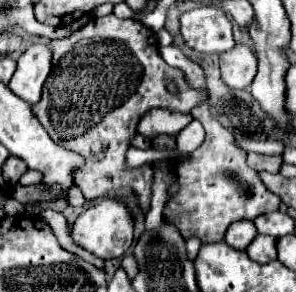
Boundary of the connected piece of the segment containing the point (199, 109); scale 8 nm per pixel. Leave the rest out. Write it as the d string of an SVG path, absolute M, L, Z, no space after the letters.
M176 45L160 47L162 59L170 67L178 67L184 71L184 79L190 81L194 89L202 89L206 93L206 101L198 103L190 113L198 119L206 129L206 141L190 153L190 161L182 163L182 189L174 195L164 207L164 219L172 223L180 233L190 239L196 237L202 243L222 241L230 223L240 219L254 219L258 215L276 211L280 207L280 199L266 189L258 171L246 163L246 151L240 149L234 141L234 135L222 127L210 113L210 93L206 85L204 69L186 59L186 55Z

